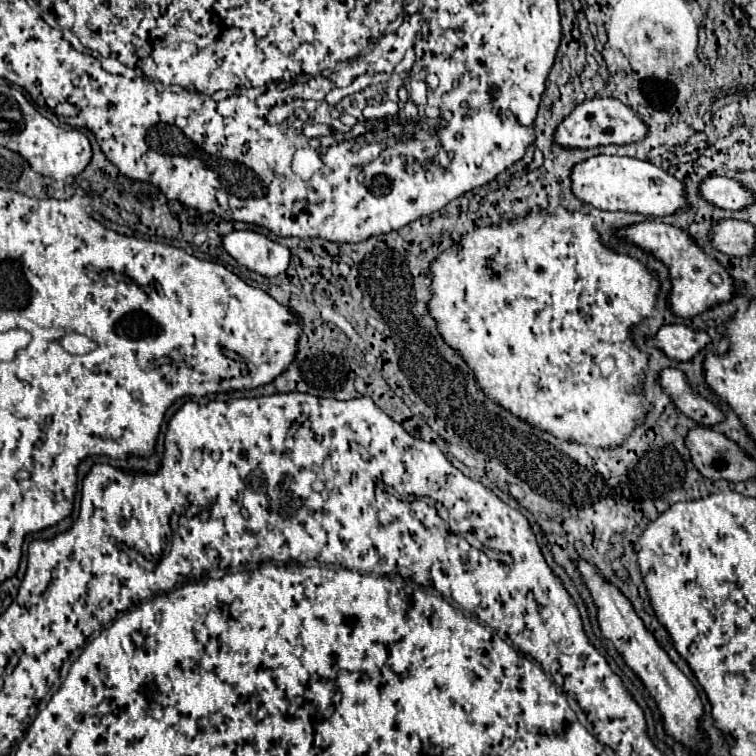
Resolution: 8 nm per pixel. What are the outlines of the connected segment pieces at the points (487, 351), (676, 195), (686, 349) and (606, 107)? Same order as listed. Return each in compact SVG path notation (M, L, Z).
M544 205L544 207L538 207L536 211L530 211L524 217L508 219L508 221L504 219L498 225L480 227L480 229L476 229L476 233L468 233L462 239L462 243L452 245L444 253L440 253L430 263L428 275L432 277L432 297L428 301L428 313L436 321L436 327L438 327L438 333L442 335L442 339L454 351L458 351L458 355L464 359L464 363L472 369L476 385L486 393L488 399L492 399L494 403L498 403L500 407L504 407L506 411L516 415L518 419L526 421L534 429L546 431L562 441L582 443L582 445L590 445L596 449L622 445L632 435L634 427L646 423L648 413L654 409L654 405L650 401L646 401L646 397L644 397L644 381L646 381L650 355L636 347L632 331L642 319L652 317L652 311L656 309L656 303L658 303L660 279L658 279L658 273L650 271L642 261L638 261L630 255L614 253L612 249L604 247L600 233L596 231L596 223L592 223L592 215L584 215L578 211L574 213L560 205L556 205L556 207Z
M598 155L588 161L574 165L572 169L572 193L594 205L596 209L606 211L636 211L648 217L666 217L680 213L690 207L684 183L666 171L658 169L648 161L634 157L616 157L616 155Z
M666 325L650 341L650 345L662 349L670 359L690 361L698 351L712 343L712 337L706 331L692 329L688 325Z
M614 97L588 99L578 105L576 121L570 121L570 129L556 129L554 143L562 149L590 149L600 145L628 145L642 141L648 135L648 125L622 101Z

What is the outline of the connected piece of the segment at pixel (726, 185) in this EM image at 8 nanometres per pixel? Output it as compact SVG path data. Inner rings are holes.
M710 177L700 185L700 193L712 205L730 211L754 205L754 193L732 177Z

